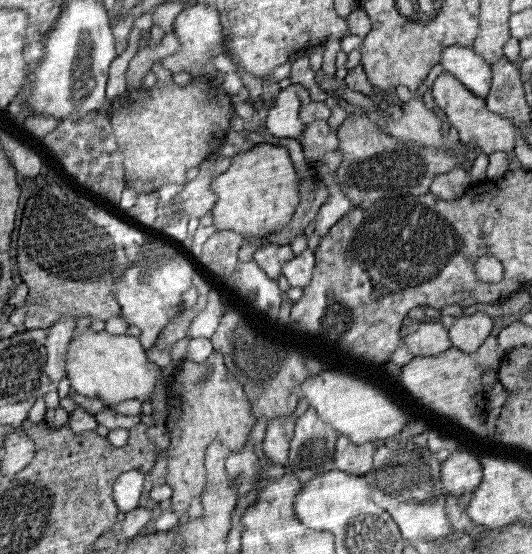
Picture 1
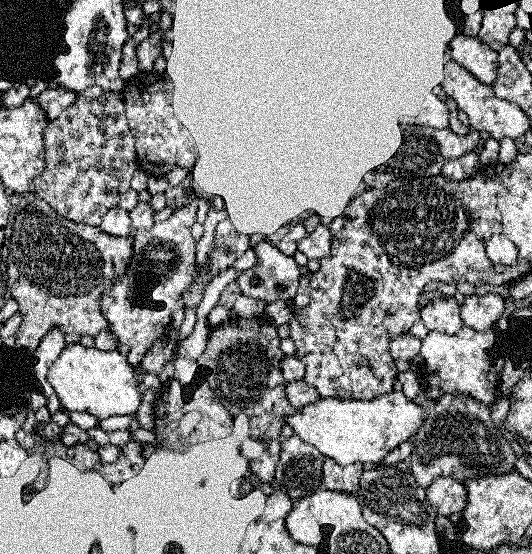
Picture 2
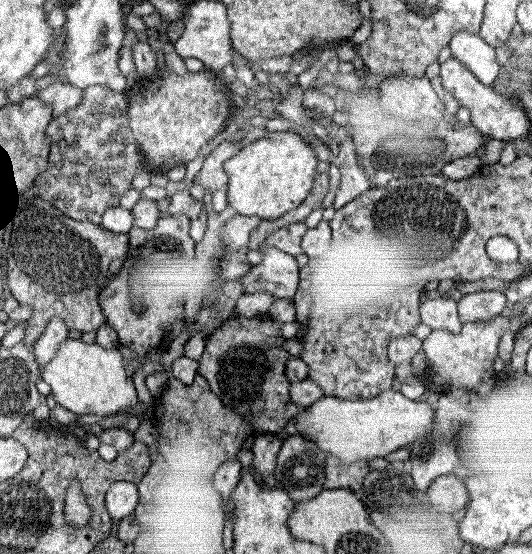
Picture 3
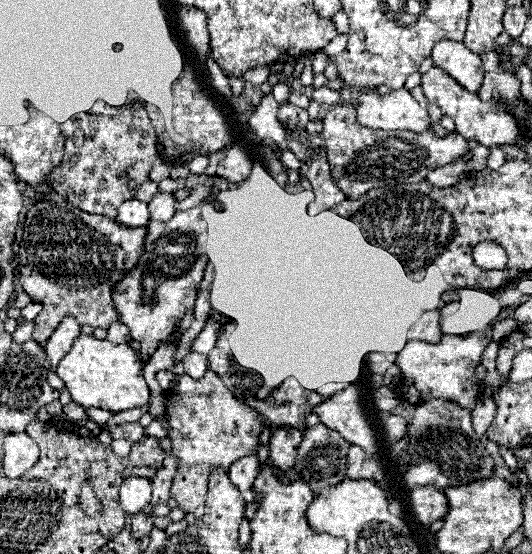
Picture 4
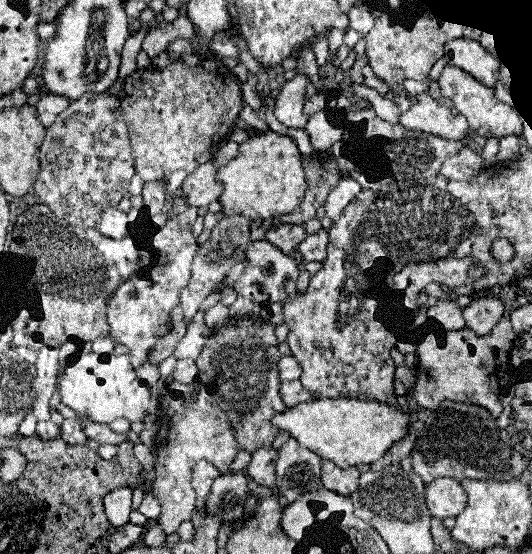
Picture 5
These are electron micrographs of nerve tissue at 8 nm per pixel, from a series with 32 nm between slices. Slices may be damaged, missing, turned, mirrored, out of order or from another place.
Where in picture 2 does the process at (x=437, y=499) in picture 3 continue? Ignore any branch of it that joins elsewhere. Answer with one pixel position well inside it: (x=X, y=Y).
(x=448, y=495)

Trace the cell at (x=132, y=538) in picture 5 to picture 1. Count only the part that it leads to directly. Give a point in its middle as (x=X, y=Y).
(x=138, y=518)

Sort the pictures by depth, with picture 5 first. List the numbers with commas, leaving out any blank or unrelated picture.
5, 1, 2, 4, 3

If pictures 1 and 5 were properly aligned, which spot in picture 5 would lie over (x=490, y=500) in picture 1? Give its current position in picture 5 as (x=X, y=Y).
(x=475, y=523)

